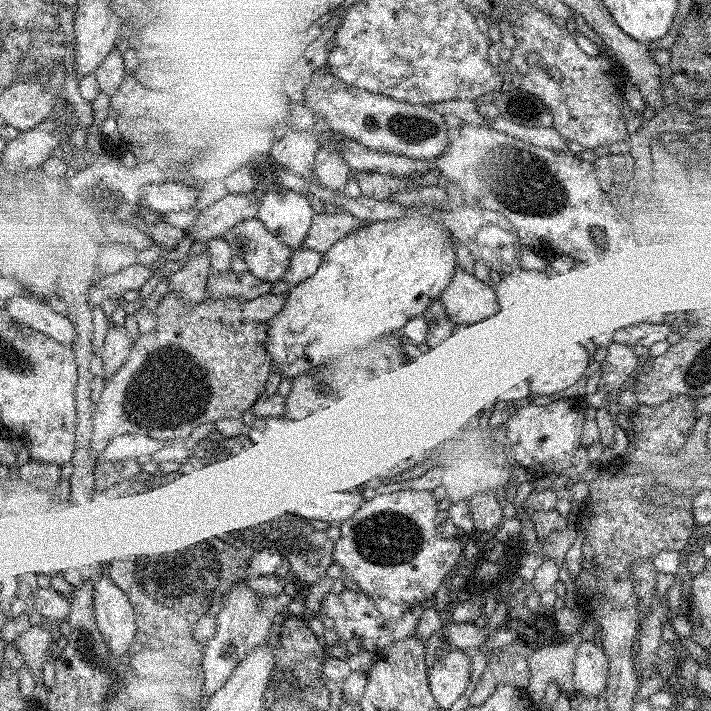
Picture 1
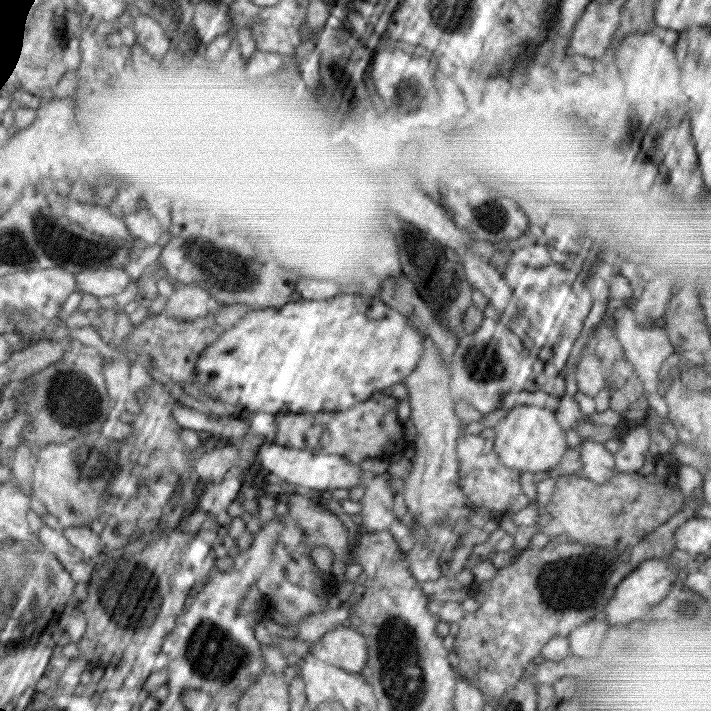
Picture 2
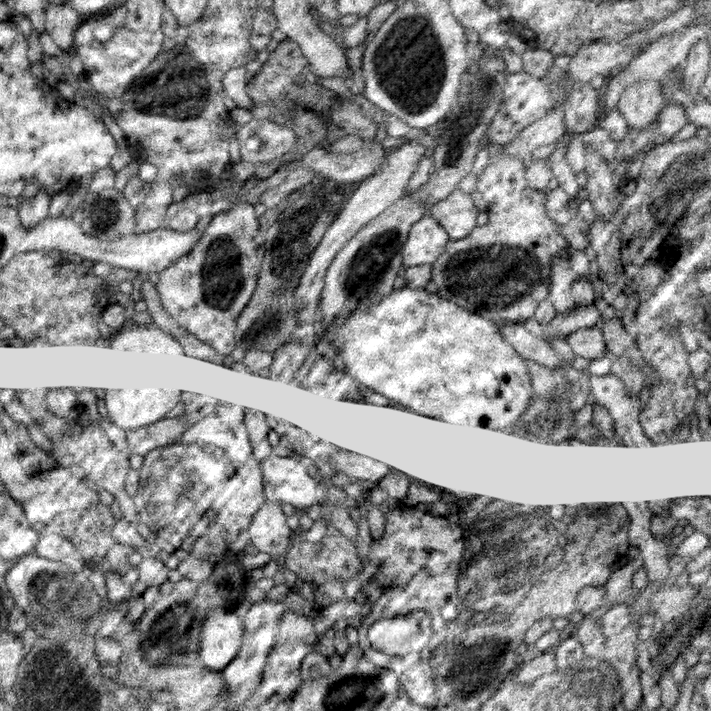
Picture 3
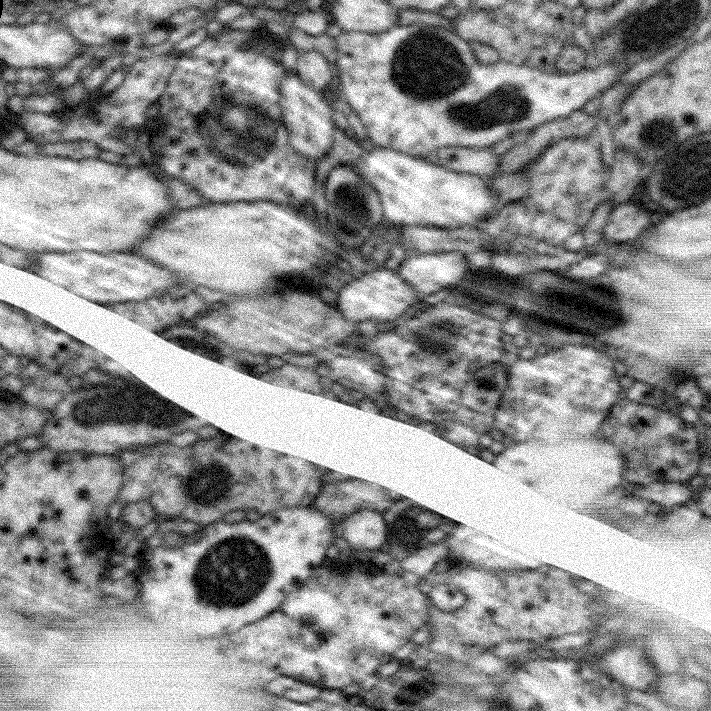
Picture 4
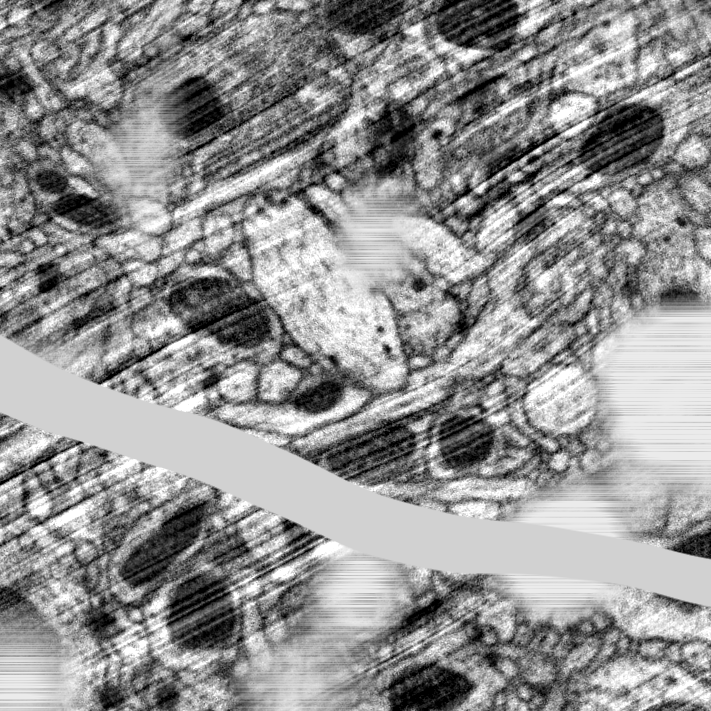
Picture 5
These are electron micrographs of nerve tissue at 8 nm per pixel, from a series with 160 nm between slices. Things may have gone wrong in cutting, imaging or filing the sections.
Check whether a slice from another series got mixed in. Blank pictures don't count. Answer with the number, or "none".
4

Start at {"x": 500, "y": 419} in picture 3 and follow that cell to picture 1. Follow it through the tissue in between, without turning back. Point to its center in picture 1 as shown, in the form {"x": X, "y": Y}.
{"x": 370, "y": 282}

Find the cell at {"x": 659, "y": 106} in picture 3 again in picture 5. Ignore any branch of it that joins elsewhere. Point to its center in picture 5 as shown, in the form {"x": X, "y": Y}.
{"x": 6, "y": 501}

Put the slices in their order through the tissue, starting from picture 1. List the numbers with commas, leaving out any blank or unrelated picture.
1, 2, 5, 3

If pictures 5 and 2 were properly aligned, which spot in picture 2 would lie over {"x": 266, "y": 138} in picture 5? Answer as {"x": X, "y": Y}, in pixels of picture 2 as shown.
{"x": 144, "y": 425}

